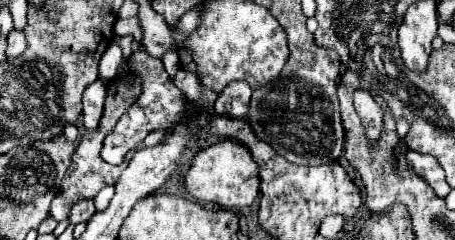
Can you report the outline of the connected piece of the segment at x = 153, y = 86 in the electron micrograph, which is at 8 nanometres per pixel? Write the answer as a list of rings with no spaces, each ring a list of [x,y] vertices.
[[[135,52],[129,58],[129,70],[141,78],[143,90],[141,90],[139,98],[129,106],[129,110],[119,118],[119,122],[113,128],[113,134],[109,134],[103,142],[101,156],[109,164],[121,164],[125,160],[125,156],[131,150],[135,150],[151,130],[157,130],[157,128],[169,130],[171,124],[177,124],[177,116],[181,116],[181,92],[177,92],[173,80],[165,72],[161,60],[149,56],[147,52]]]

